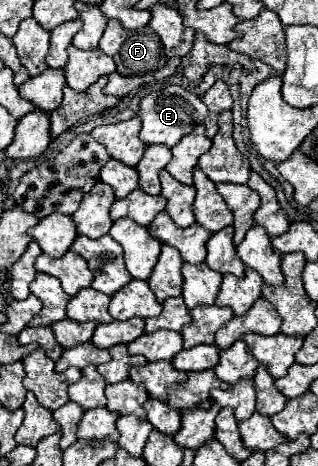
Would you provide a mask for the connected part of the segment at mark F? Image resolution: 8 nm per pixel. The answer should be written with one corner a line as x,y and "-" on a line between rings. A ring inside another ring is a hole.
108,19
108,27
98,47
114,59
116,71
126,77
156,71
168,61
164,47
160,47
160,39
152,35
148,25
136,31
126,31
120,21

